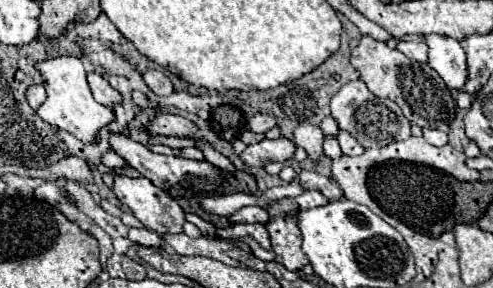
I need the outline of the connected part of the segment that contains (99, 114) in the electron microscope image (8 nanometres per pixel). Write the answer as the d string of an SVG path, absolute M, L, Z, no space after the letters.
M56 57L56 59L46 59L46 61L36 63L36 69L44 75L46 91L48 91L48 97L40 105L38 115L50 125L56 125L58 129L72 133L84 143L96 143L98 131L110 121L114 121L116 117L112 109L94 101L90 87L86 83L86 69L82 61L76 57Z

